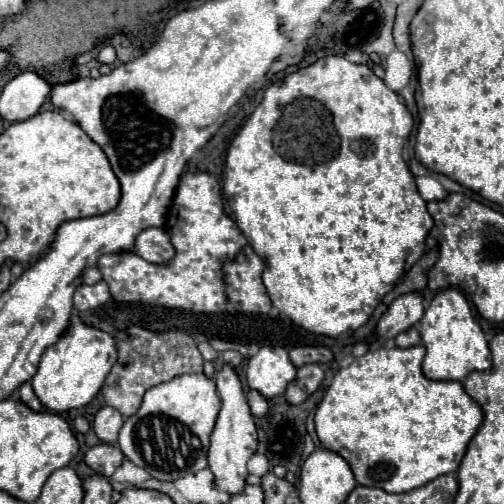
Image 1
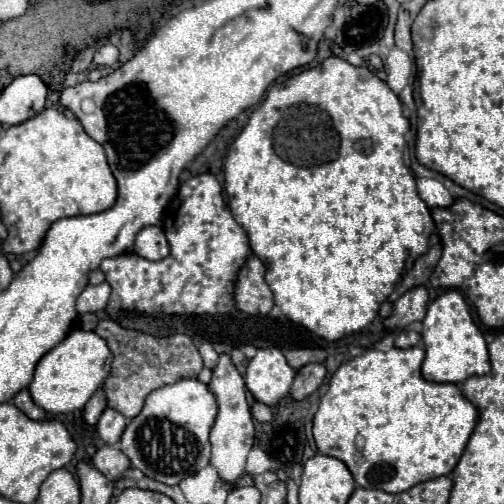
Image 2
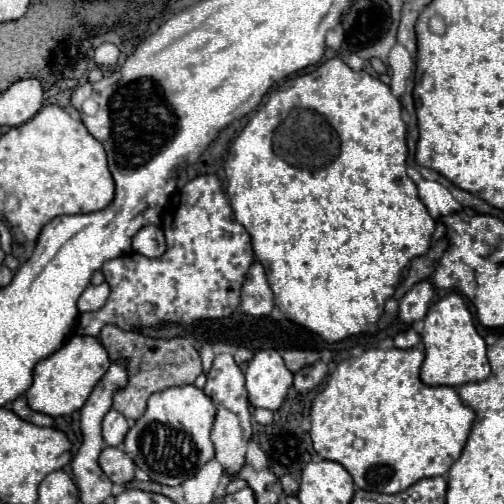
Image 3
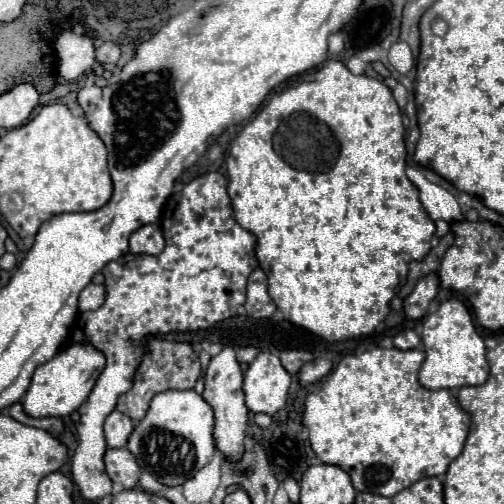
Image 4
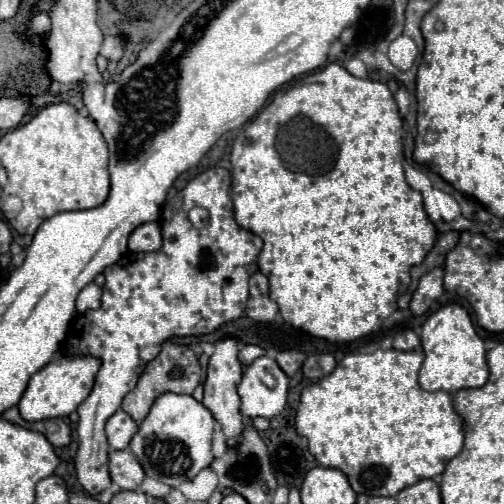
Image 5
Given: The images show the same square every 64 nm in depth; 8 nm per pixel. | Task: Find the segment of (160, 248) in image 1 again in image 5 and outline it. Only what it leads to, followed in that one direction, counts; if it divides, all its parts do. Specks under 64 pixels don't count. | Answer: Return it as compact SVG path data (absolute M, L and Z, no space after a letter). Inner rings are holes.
M148 222L138 226L128 238L128 248L132 252L154 252L162 246L162 243L162 232L158 222Z

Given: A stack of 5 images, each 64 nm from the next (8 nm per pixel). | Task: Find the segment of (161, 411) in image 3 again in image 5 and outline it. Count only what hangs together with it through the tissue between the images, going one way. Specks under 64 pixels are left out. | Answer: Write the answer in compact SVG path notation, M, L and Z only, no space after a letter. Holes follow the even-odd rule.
M168 392L154 402L150 414L132 438L130 448L142 464L146 476L174 488L186 480L192 480L200 470L212 464L212 430L214 418L202 402L196 402L186 394Z

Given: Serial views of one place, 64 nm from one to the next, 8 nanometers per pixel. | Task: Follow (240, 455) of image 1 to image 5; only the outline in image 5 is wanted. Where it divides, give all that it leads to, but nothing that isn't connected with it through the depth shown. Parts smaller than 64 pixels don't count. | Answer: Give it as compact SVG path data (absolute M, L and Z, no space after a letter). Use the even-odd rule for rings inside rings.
M236 338L218 340L216 350L210 356L210 362L208 362L208 376L206 376L206 384L204 384L204 402L202 404L222 424L222 430L228 438L228 446L236 446L238 436L244 428L242 414L240 414L240 396L236 392L236 388L240 384L240 378L242 378L242 366L238 362L238 342L236 342Z

